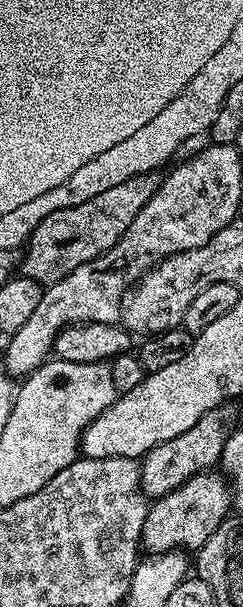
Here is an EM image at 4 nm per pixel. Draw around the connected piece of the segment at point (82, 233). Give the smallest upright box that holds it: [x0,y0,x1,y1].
[20,171,163,287]

